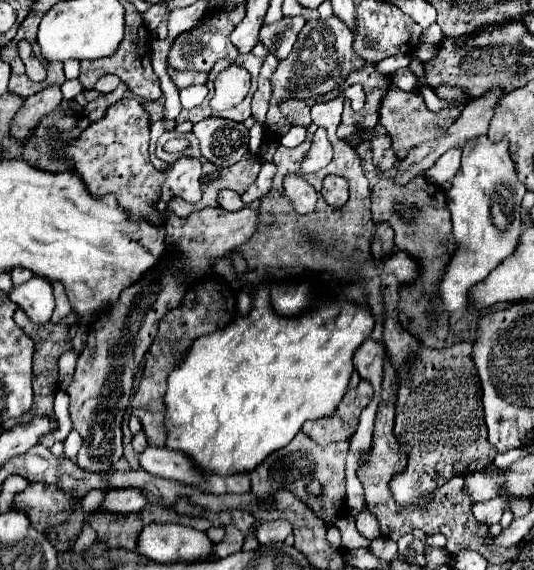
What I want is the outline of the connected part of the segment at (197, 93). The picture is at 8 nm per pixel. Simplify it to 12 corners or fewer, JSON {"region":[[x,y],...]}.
{"region":[[207,85],[179,91],[183,109],[193,109],[207,97]]}

